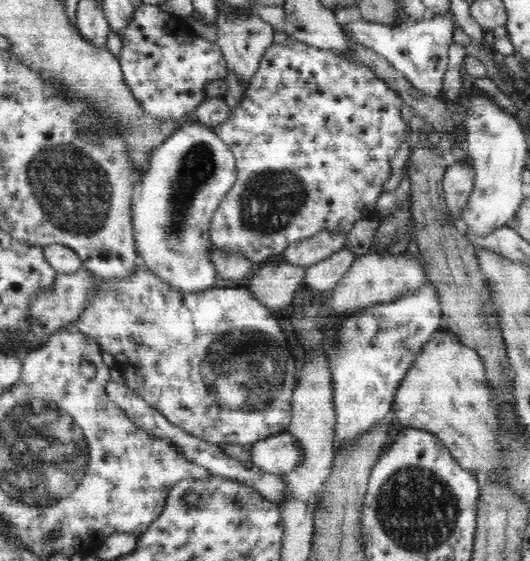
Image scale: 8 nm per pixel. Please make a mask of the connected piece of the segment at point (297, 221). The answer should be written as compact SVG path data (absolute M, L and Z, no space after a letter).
M288 35L286 45L279 46L273 43L268 51L264 52L263 59L260 59L259 69L253 73L251 81L245 88L245 97L241 104L231 110L229 118L221 125L217 125L214 132L225 145L229 146L235 158L237 166L237 181L227 191L227 195L221 199L217 211L211 219L210 238L212 245L223 252L233 252L247 259L250 259L255 266L260 266L269 257L283 254L290 245L297 241L305 241L309 237L315 237L319 231L330 231L330 233L349 233L353 225L361 219L371 219L376 215L377 199L384 193L383 185L391 177L391 159L397 155L399 145L403 143L405 136L409 133L401 110L403 109L402 97L389 89L388 83L381 81L361 61L356 63L350 57L333 54L327 50L319 50L299 41Z

